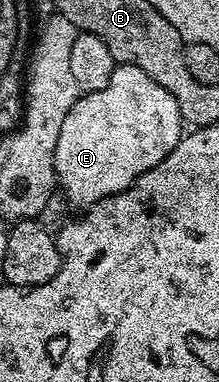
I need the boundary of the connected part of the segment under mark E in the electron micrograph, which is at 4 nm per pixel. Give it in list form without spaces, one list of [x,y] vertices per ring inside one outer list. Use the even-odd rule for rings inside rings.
[[[117,65],[114,75],[110,75],[110,83],[106,83],[106,87],[102,87],[102,91],[94,91],[93,93],[77,96],[74,107],[70,107],[70,115],[66,115],[66,119],[62,123],[62,131],[58,135],[58,147],[55,148],[54,153],[54,167],[56,168],[56,180],[59,188],[62,190],[62,193],[64,189],[65,199],[70,204],[77,205],[77,210],[89,209],[102,199],[113,197],[122,191],[131,189],[143,173],[158,167],[158,163],[162,163],[162,159],[166,159],[166,155],[170,155],[170,151],[174,151],[174,147],[179,143],[181,136],[182,118],[174,95],[170,95],[170,91],[166,91],[166,87],[154,83],[154,79],[150,79],[150,75],[146,75],[146,71],[142,71],[133,65]]]

